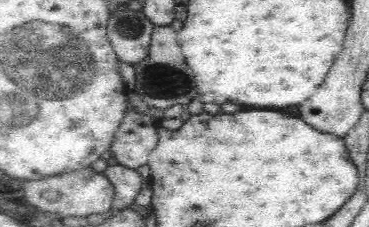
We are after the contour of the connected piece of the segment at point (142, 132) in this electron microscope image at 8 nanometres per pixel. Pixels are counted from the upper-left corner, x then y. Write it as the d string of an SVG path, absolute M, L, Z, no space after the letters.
M131 108L113 140L112 161L139 168L148 162L149 153L157 144L156 119L140 115Z

